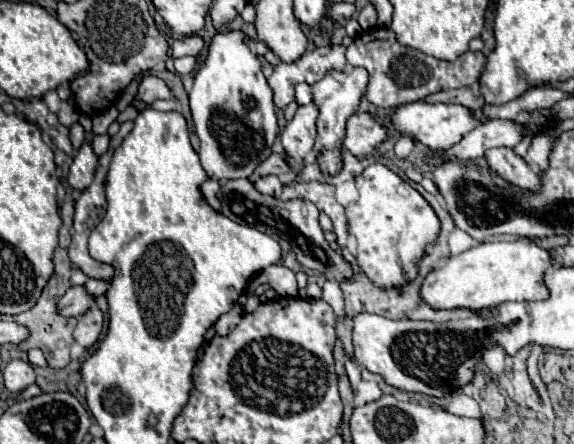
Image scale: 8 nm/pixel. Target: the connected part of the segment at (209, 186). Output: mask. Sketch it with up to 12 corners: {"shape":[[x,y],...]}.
{"shape":[[207,180],[201,186],[207,202],[219,212],[221,202],[217,200],[219,182]]}

